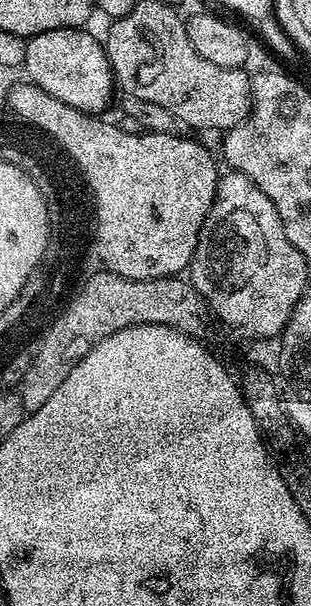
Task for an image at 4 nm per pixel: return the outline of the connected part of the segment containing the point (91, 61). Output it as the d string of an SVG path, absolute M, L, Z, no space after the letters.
M82 27L57 29L29 38L26 41L24 70L33 84L60 99L60 103L68 103L71 111L82 115L98 115L109 103L110 96L116 93L116 82L105 44L86 31Z

